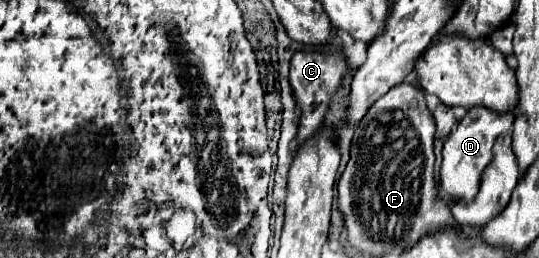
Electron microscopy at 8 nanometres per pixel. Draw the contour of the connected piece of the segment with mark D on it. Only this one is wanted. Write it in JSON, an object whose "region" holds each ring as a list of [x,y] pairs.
{"region":[[[471,109],[459,121],[457,129],[447,137],[443,147],[443,165],[441,165],[441,193],[453,201],[471,201],[479,193],[481,175],[487,165],[493,161],[495,141],[513,129],[513,117],[499,117],[489,109]]]}

